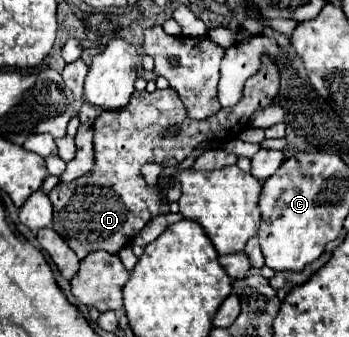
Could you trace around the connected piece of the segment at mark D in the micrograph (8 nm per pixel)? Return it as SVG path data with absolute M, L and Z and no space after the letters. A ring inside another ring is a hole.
M263 54L261 68L245 82L243 98L233 108L221 108L219 114L207 120L189 120L185 106L173 88L155 90L153 94L143 90L135 92L125 110L103 112L97 116L95 150L101 150L95 168L85 176L57 184L49 198L53 202L53 228L75 250L79 258L89 252L105 250L117 254L123 246L143 230L143 226L155 216L167 214L169 206L161 200L161 188L149 186L141 174L141 166L155 162L163 168L183 162L205 140L231 140L237 138L251 122L257 108L269 106L279 94L279 70L277 64ZM179 122L177 136L165 136L165 128Z

